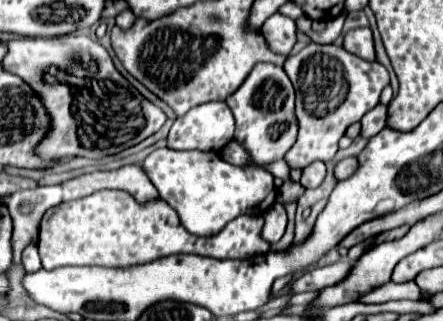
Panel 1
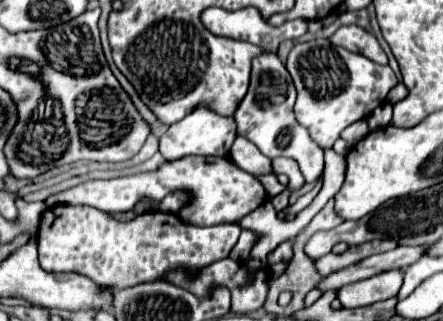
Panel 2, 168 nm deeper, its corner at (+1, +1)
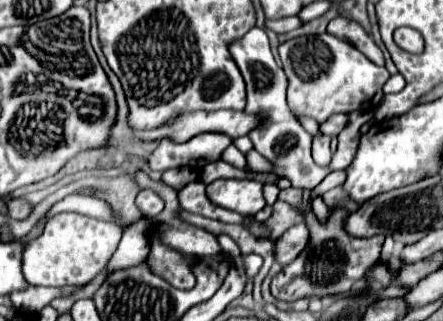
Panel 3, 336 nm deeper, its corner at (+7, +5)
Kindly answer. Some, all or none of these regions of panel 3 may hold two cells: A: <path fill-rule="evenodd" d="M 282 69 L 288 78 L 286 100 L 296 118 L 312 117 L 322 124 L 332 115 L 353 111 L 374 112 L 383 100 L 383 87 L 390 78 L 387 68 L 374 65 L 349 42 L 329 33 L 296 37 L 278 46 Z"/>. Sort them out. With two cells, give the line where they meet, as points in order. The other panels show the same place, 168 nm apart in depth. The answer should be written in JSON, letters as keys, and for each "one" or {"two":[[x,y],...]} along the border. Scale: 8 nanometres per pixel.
{"A":"one"}

